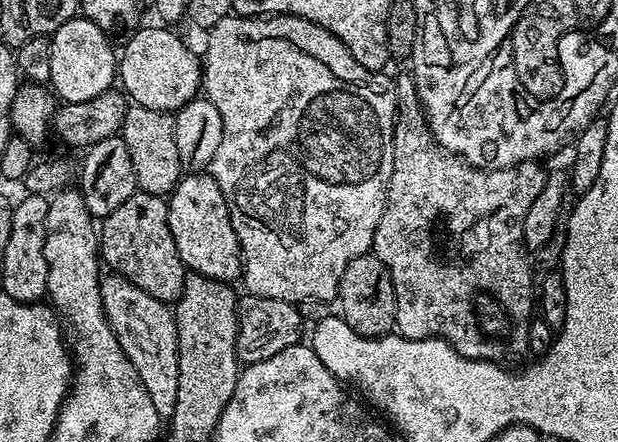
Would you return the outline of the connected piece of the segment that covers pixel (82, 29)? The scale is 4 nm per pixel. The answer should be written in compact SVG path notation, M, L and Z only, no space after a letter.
M75 17L60 25L54 34L49 36L52 45L52 73L49 86L53 94L62 103L75 103L76 101L92 101L92 97L100 97L100 93L111 90L116 83L116 47L112 44L111 36L100 30L98 26L85 17Z

